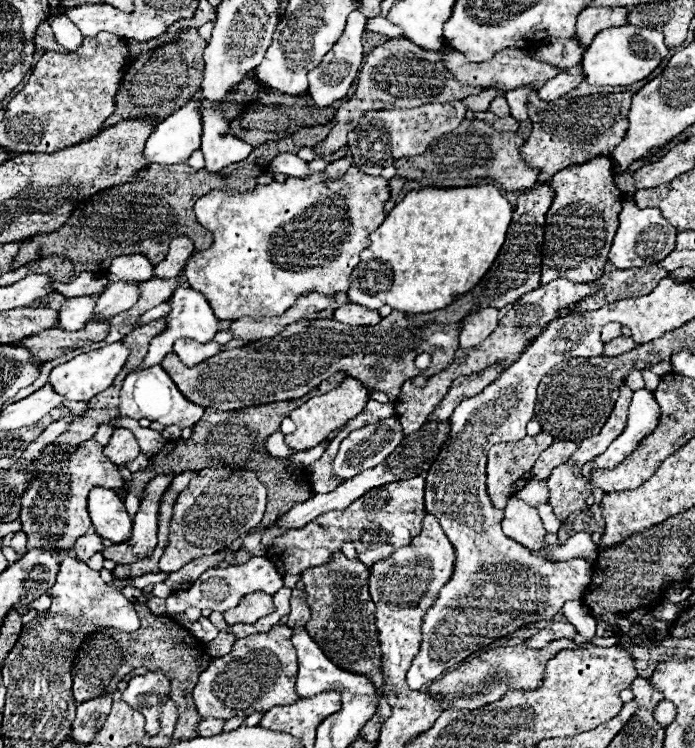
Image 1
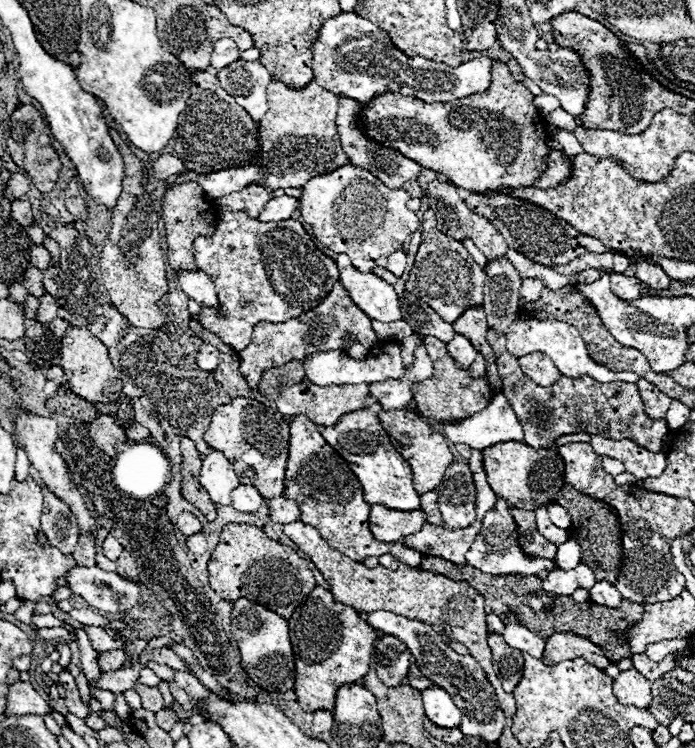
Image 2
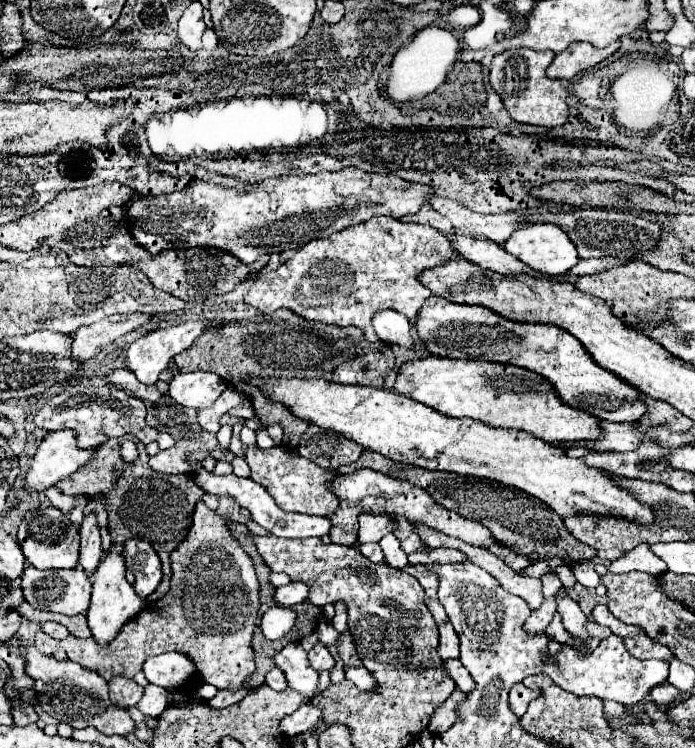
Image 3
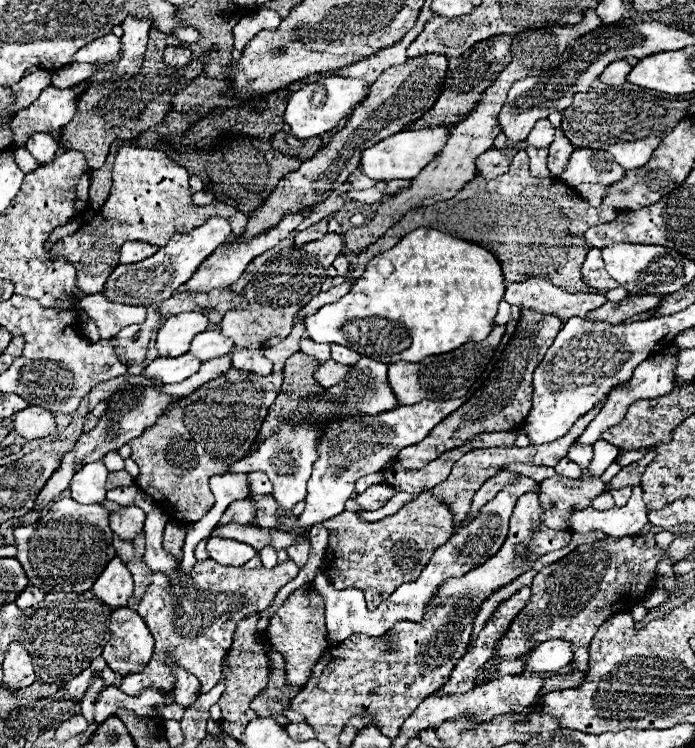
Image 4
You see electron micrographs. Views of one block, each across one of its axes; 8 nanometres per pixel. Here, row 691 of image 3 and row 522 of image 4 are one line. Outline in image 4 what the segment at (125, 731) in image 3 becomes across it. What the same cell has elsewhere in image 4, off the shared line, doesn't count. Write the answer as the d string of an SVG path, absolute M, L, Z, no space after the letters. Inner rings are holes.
M72 498L56 500L50 506L50 512L42 516L38 522L30 526L20 526L14 530L16 548L18 548L18 562L22 564L28 582L32 586L42 588L44 592L86 592L92 588L94 580L102 574L102 568L116 556L112 548L112 530L108 526L108 510L100 504L80 504Z

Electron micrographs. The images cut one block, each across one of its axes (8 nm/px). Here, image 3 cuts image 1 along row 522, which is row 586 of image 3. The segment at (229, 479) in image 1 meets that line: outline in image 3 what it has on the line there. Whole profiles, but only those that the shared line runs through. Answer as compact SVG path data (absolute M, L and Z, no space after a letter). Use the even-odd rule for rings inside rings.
M198 502L194 508L192 526L190 526L186 540L178 544L178 548L174 548L174 552L170 554L170 566L172 566L172 586L168 594L160 598L156 604L142 608L122 628L122 632L118 634L118 640L114 640L110 646L102 648L92 638L82 640L76 636L68 636L60 640L60 646L66 650L70 660L82 664L84 668L100 672L106 680L110 680L116 674L134 678L134 674L142 670L142 664L146 662L146 658L176 650L176 652L188 654L194 660L204 682L216 686L218 690L236 692L238 688L244 688L256 670L254 654L252 654L252 632L254 632L254 622L256 622L258 608L260 608L258 580L256 580L250 556L242 550L238 540L228 532L228 522L220 518L214 510Z

